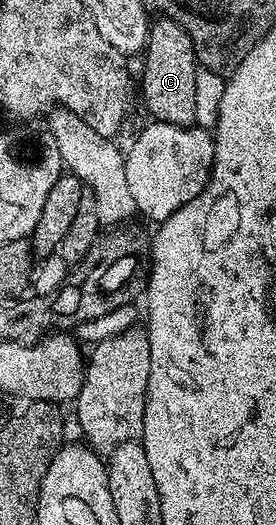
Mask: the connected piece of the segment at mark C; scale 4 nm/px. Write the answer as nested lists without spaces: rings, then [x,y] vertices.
[[[164,17],[152,20],[149,28],[149,41],[143,52],[145,68],[141,71],[141,95],[145,98],[145,107],[158,123],[174,123],[180,127],[192,127],[197,122],[197,102],[195,101],[195,77],[199,70],[197,54],[191,37],[183,25]]]

